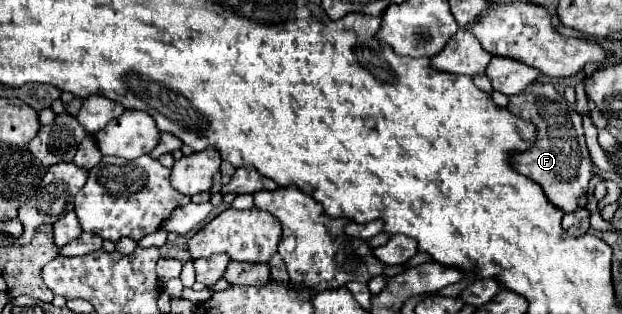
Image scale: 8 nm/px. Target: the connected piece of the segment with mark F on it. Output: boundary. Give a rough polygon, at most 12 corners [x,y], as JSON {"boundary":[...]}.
{"boundary":[[551,83],[507,107],[535,127],[511,155],[561,211],[585,207],[595,163],[581,117]]}

